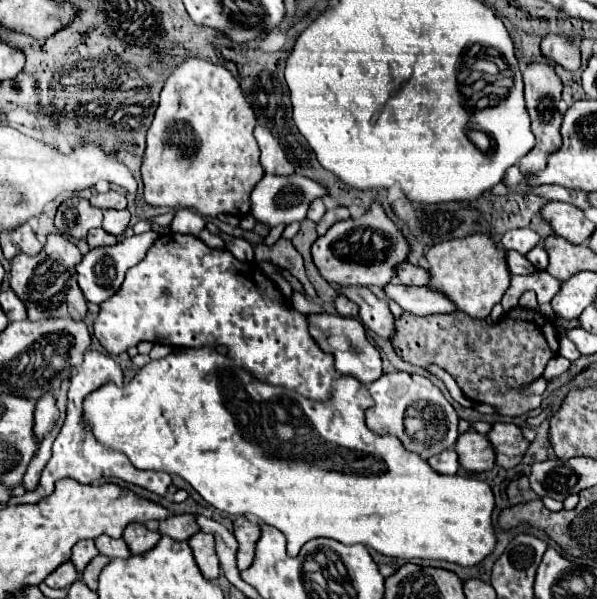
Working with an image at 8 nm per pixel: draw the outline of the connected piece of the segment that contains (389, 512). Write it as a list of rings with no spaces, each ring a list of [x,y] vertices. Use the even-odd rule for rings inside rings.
[[[203,346],[203,348],[185,348],[183,352],[177,352],[177,354],[171,352],[169,356],[161,358],[161,360],[151,360],[135,374],[135,378],[129,384],[101,386],[101,390],[95,390],[85,400],[85,420],[91,424],[91,430],[101,444],[113,446],[113,448],[125,452],[129,456],[131,464],[137,466],[137,470],[161,470],[167,474],[177,474],[183,480],[187,480],[199,492],[199,496],[205,502],[209,502],[211,506],[215,506],[217,510],[223,510],[229,514],[239,514],[239,516],[253,514],[261,522],[281,530],[287,538],[287,554],[289,556],[297,556],[301,546],[313,538],[333,538],[341,544],[363,544],[363,546],[373,548],[385,556],[405,558],[405,560],[411,560],[411,558],[445,560],[445,562],[453,562],[459,566],[475,566],[481,560],[485,560],[493,552],[495,542],[497,542],[497,536],[493,530],[493,520],[491,520],[493,508],[495,508],[495,498],[493,498],[491,486],[477,478],[465,478],[459,474],[455,474],[455,476],[437,474],[427,464],[427,460],[423,460],[415,452],[405,450],[403,444],[395,436],[373,434],[365,424],[365,410],[371,406],[371,400],[373,398],[371,398],[369,390],[353,376],[335,378],[331,396],[327,400],[323,400],[323,402],[309,400],[305,396],[299,396],[295,390],[287,390],[283,386],[269,386],[269,384],[253,378],[251,372],[247,372],[243,366],[231,364],[231,360],[225,356],[225,402],[223,402],[223,354],[219,354],[215,346]],[[331,446],[341,448],[341,450],[351,450],[351,452],[331,452]]]

